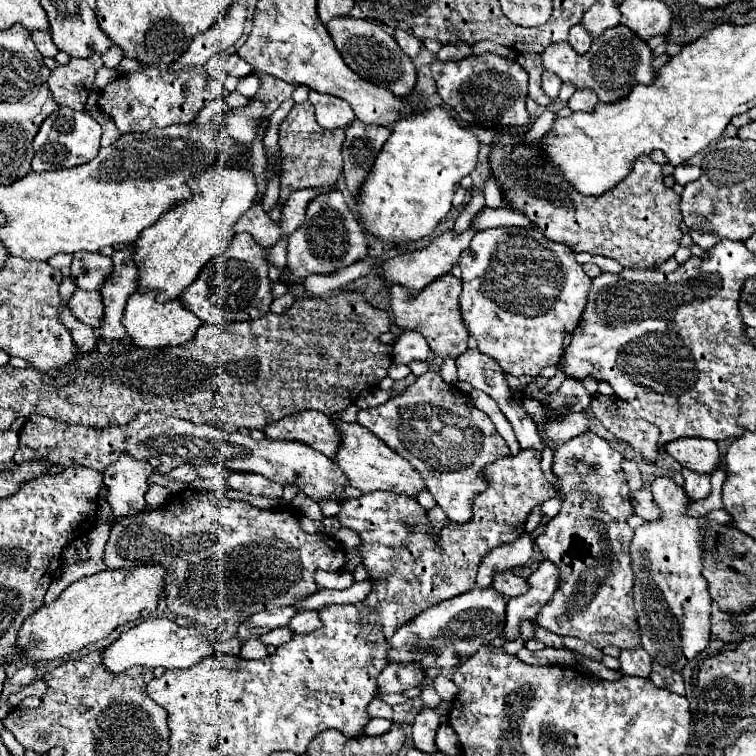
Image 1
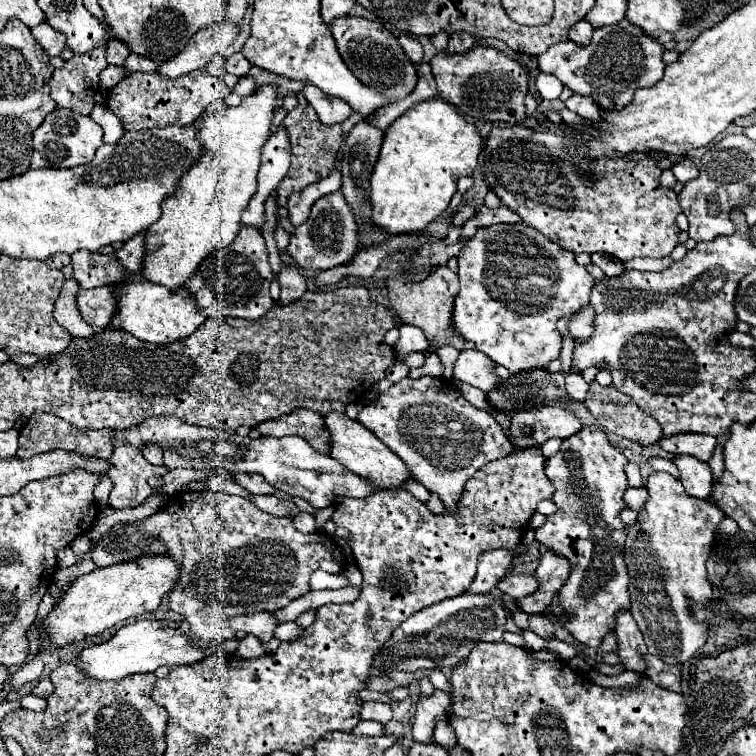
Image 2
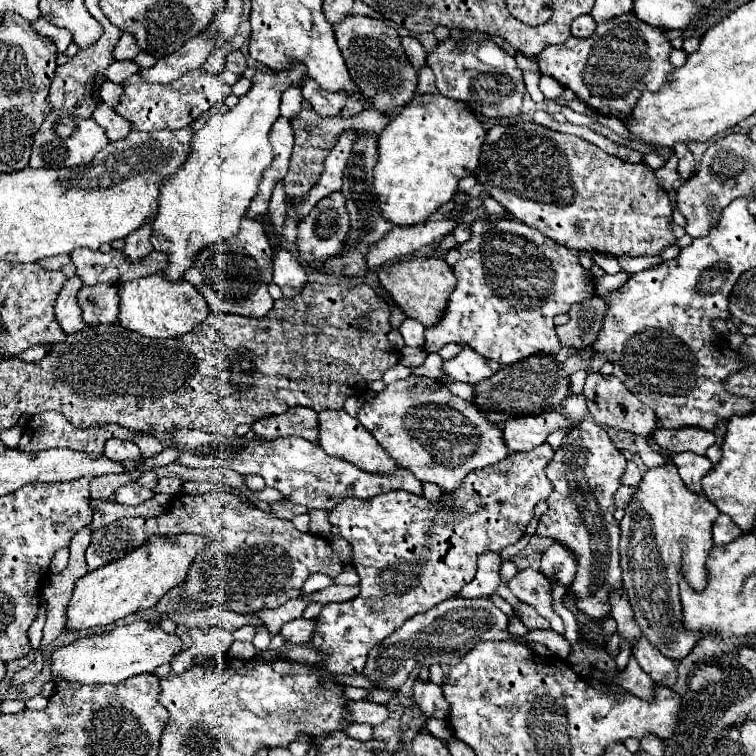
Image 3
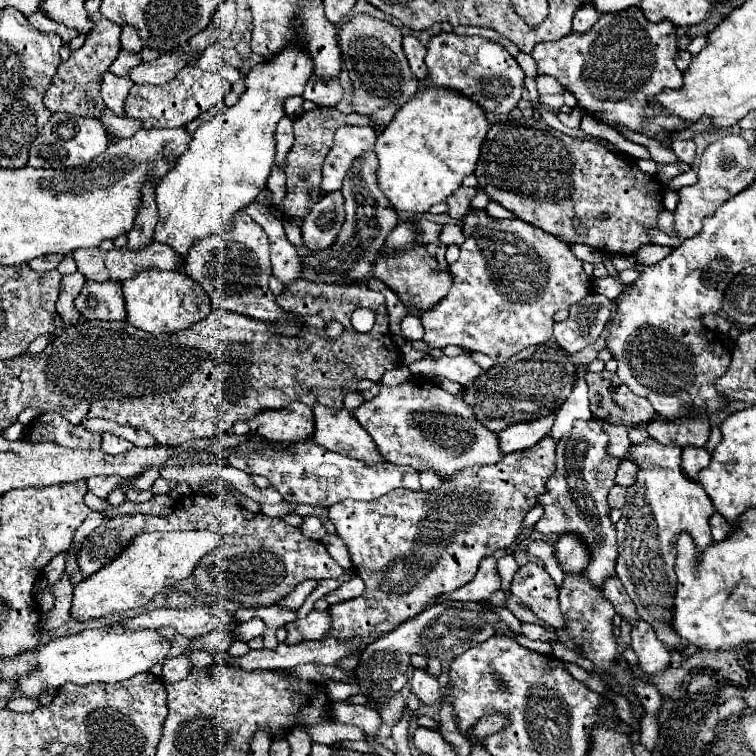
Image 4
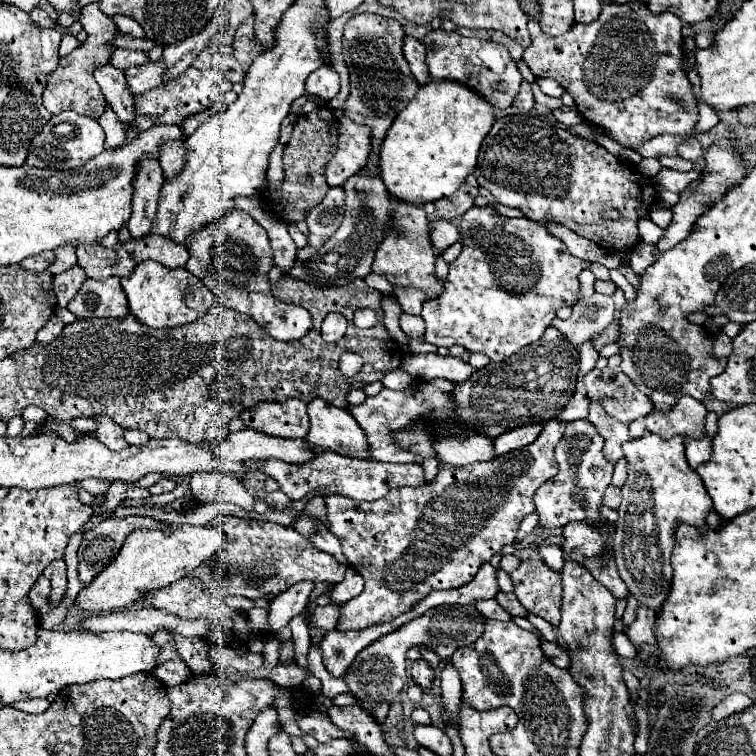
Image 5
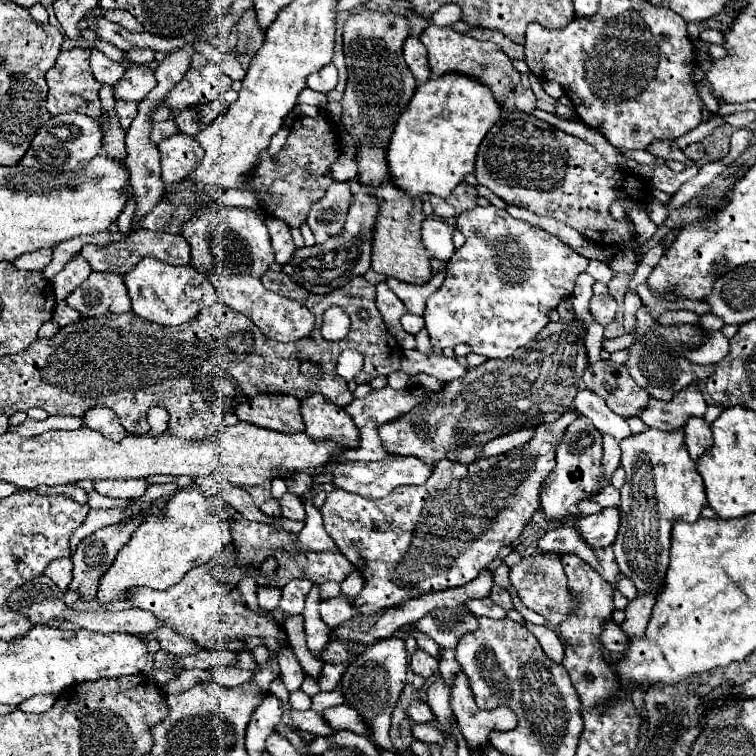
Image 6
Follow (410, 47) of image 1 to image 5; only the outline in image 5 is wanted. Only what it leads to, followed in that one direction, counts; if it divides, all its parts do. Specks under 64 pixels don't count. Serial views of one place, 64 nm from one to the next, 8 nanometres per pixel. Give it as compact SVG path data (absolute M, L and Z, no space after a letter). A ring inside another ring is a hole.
M406 36L404 38L404 56L410 64L410 70L412 74L416 76L416 80L420 84L428 84L430 80L430 74L428 74L428 66L426 66L426 48L420 40L412 38L412 36Z

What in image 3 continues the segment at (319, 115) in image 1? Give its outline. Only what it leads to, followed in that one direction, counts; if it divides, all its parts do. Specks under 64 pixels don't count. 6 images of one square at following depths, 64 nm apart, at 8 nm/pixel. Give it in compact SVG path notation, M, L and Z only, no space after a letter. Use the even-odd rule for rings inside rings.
M306 80L302 86L302 96L312 104L312 108L322 118L338 116L346 106L346 96L342 92L324 92L314 80Z

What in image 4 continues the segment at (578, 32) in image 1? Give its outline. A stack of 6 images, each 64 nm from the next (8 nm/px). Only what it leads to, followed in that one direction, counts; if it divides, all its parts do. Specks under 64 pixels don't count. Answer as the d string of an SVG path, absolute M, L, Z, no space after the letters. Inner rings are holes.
M584 4L584 8L578 8L576 16L574 16L574 26L572 26L572 32L588 32L596 20L598 20L598 12L592 4Z

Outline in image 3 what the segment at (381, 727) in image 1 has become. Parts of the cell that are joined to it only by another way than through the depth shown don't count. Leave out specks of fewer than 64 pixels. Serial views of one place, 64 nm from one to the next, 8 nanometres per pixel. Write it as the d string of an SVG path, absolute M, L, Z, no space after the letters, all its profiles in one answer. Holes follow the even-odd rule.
M350 724L346 730L354 740L370 740L374 736L374 728L370 724Z

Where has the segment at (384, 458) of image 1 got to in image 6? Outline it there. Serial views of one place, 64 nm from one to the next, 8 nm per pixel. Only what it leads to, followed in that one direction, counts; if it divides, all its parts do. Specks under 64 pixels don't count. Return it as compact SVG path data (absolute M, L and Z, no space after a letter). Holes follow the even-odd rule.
M310 396L302 402L300 412L312 440L332 440L348 450L358 450L360 434L354 420L342 408L328 404L324 396Z

